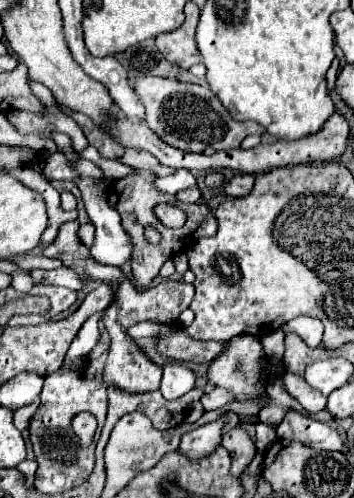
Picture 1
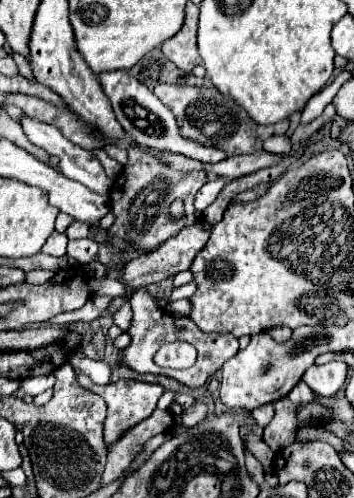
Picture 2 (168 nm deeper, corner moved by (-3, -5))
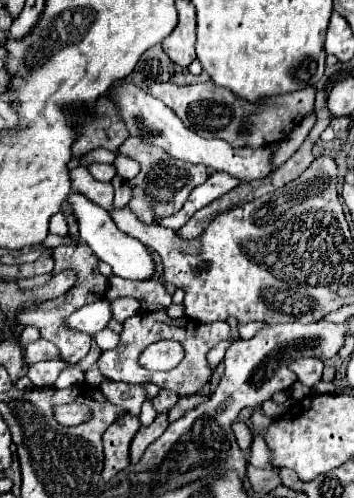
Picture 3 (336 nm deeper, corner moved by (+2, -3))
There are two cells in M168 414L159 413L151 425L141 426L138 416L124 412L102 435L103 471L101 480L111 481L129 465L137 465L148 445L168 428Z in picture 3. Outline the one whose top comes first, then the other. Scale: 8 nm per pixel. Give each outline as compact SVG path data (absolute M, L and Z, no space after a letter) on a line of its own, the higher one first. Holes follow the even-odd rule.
M125 411L103 433L103 482L111 481L117 473L129 466L130 443L140 427L139 417Z
M159 413L151 425L141 426L135 433L129 447L129 465L137 465L148 445L153 443L168 428L168 414Z

